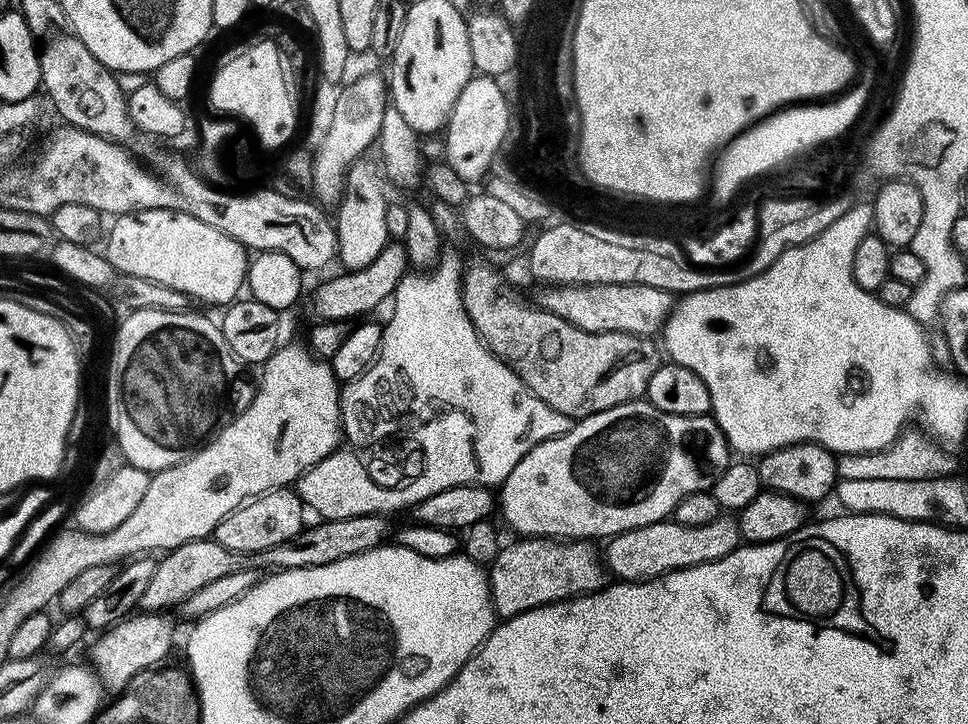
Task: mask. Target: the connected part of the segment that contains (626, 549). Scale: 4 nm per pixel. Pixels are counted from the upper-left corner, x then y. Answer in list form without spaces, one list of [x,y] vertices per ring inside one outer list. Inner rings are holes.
[[[720,514],[704,525],[682,525],[671,519],[660,520],[638,530],[626,530],[611,537],[607,544],[608,549],[602,552],[607,571],[621,581],[639,582],[654,580],[674,570],[721,560],[726,558],[726,554],[741,547],[742,541],[739,523],[731,515]]]

